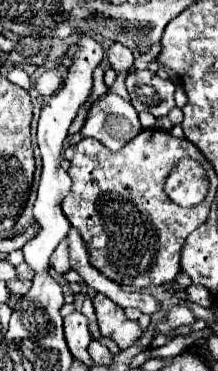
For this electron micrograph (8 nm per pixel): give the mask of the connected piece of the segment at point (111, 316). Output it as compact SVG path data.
M96 294L92 298L94 312L96 312L96 322L102 332L102 336L112 338L120 350L130 348L132 344L138 342L138 338L144 334L138 322L132 322L124 316L124 310L114 304L110 298Z

